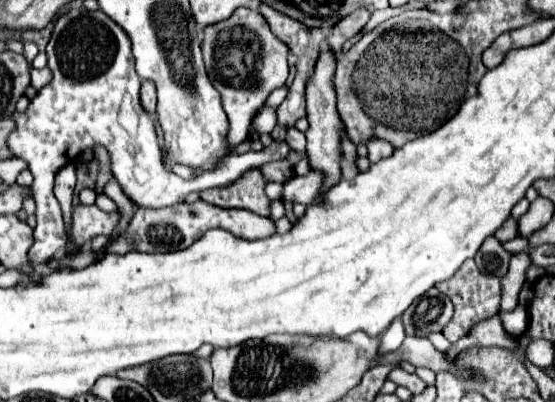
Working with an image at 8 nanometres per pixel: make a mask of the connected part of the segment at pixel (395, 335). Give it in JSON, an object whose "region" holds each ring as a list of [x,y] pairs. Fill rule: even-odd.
{"region":[[[394,319],[392,325],[386,329],[386,333],[382,333],[382,345],[380,345],[380,353],[390,353],[396,351],[402,341],[404,341],[404,323],[400,319]]]}

